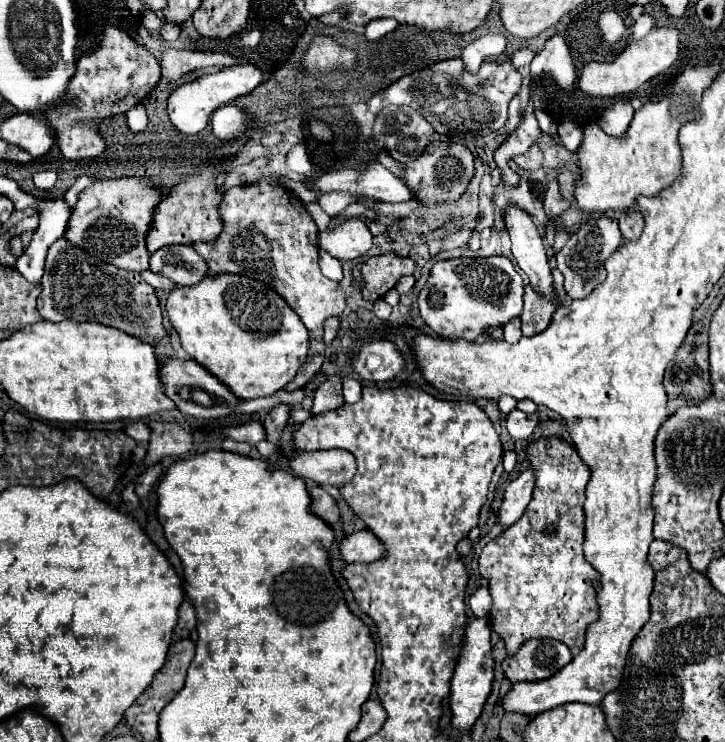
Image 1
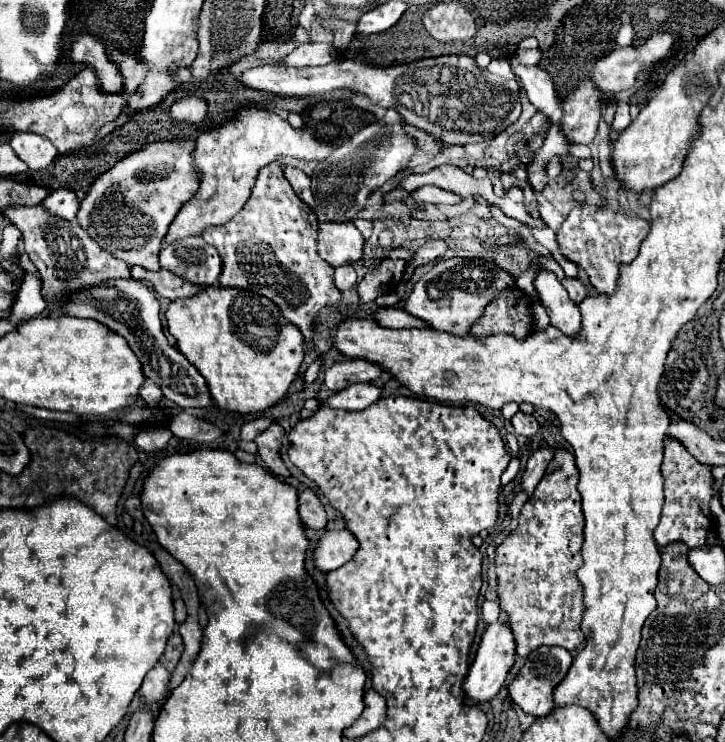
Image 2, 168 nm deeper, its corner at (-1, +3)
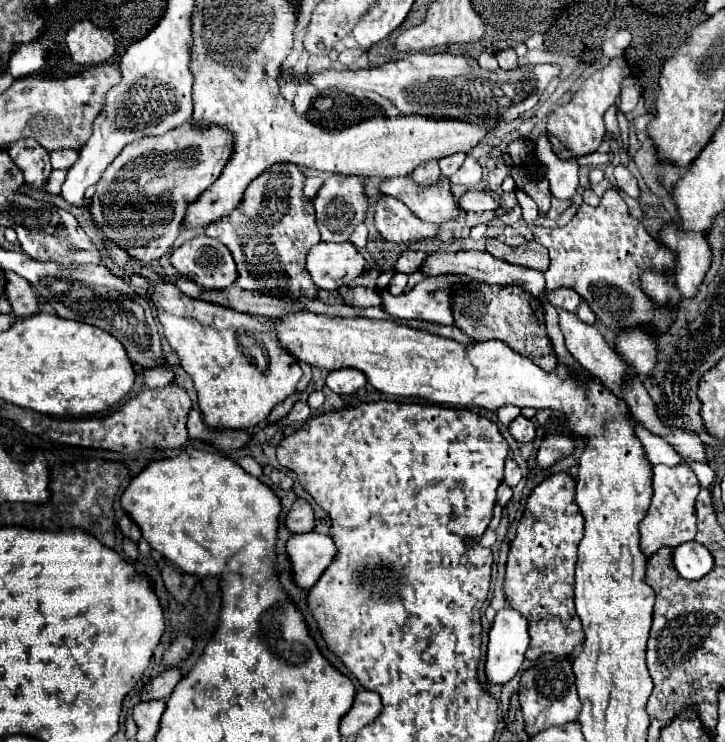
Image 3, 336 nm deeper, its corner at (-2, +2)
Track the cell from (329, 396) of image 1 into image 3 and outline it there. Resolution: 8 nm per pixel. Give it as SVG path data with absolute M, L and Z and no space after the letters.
M342 369L342 371L332 371L326 377L326 385L338 393L338 395L352 395L360 387L366 385L366 379L360 371L356 369Z

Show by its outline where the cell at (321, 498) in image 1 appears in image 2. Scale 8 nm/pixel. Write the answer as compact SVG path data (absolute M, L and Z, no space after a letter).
M307 488L299 494L299 514L301 514L301 520L309 528L325 528L327 526L327 512L311 488Z

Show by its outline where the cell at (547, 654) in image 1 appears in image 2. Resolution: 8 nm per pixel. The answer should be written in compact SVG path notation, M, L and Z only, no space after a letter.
M539 646L535 648L525 664L521 666L519 674L515 676L515 680L509 684L509 696L527 712L527 714L533 714L537 718L541 716L547 716L555 706L553 706L553 700L551 700L551 692L553 692L553 686L557 682L561 682L561 678L567 674L569 666L571 666L573 658L571 658L571 652L561 648L561 646Z

